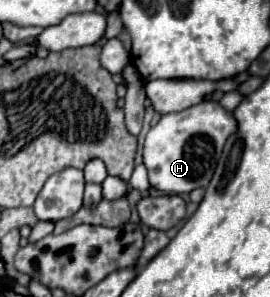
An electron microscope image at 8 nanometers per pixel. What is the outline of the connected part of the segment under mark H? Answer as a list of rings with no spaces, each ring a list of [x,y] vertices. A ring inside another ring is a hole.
[[[200,102],[186,110],[166,114],[150,128],[144,142],[144,166],[148,168],[150,186],[166,194],[190,192],[198,186],[208,186],[214,168],[220,160],[224,142],[236,132],[236,118],[218,102]]]

